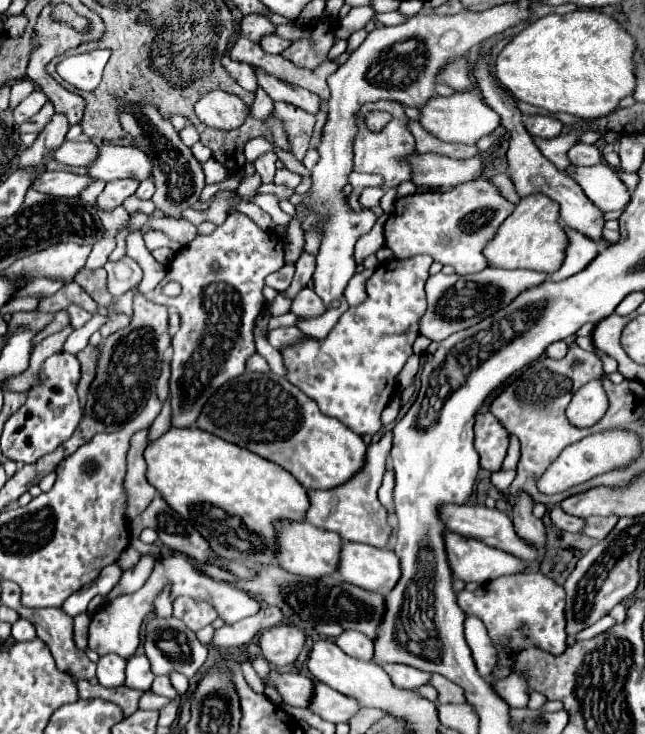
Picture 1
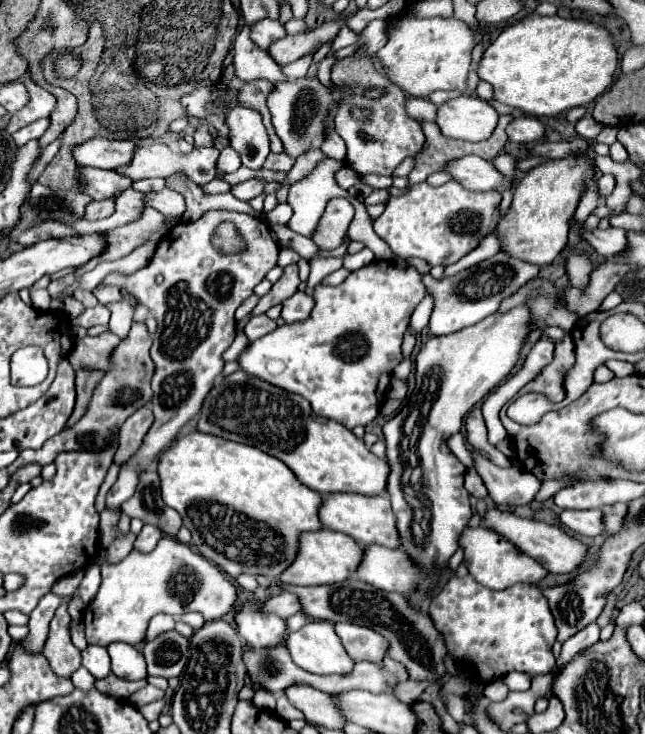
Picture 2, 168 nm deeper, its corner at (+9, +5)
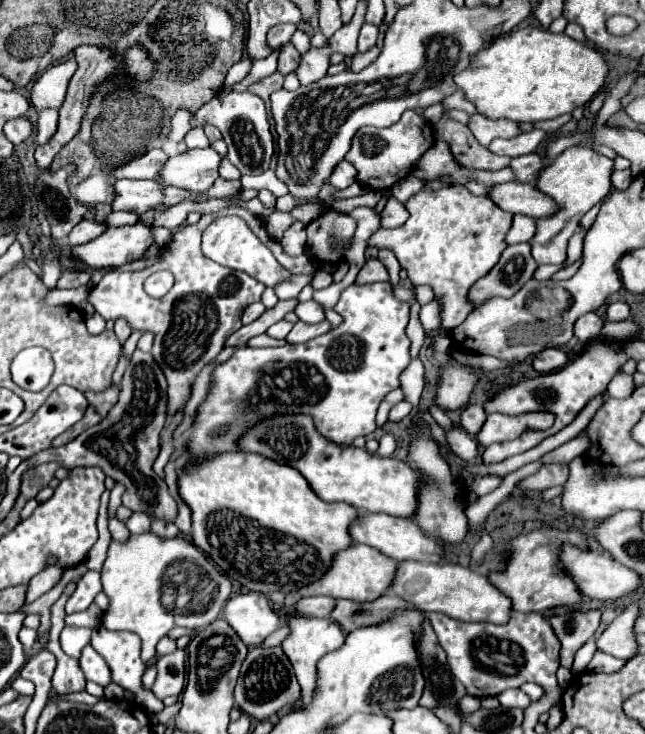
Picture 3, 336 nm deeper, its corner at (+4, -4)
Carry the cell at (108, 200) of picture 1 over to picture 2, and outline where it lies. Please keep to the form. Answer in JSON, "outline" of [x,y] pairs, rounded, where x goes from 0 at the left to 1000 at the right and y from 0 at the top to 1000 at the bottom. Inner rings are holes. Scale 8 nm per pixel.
{"outline":[[[160,271],[160,274],[141,274],[132,285],[129,298],[138,301],[150,301],[150,298],[163,298],[178,287],[178,274],[175,271]]]}

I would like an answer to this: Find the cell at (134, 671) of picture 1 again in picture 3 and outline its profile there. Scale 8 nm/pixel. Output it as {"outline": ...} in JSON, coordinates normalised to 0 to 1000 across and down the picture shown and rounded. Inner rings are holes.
{"outline":[[[152,853],[143,858],[143,883],[149,888],[155,888],[155,894],[167,902],[171,916],[174,916],[174,929],[208,943],[211,948],[211,959],[217,959],[220,965],[226,965],[229,973],[242,973],[254,965],[254,959],[233,943],[223,937],[220,932],[220,921],[226,916],[226,905],[217,896],[217,877],[214,877],[214,866],[202,864],[202,861],[164,861],[164,856]]]}

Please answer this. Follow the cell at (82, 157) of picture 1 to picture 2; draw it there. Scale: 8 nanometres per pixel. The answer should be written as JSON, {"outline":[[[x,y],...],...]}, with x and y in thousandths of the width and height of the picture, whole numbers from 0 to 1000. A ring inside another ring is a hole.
{"outline":[[[147,187],[129,198],[113,203],[113,214],[129,228],[150,230],[181,230],[188,225],[200,225],[209,206],[206,192],[178,192],[163,187]]]}

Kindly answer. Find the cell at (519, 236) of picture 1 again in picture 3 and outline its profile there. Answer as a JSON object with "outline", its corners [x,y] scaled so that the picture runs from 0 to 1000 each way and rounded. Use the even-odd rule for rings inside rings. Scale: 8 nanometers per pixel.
{"outline":[[[887,199],[874,204],[853,226],[847,226],[831,245],[831,256],[853,267],[865,278],[865,289],[853,297],[834,297],[831,300],[831,319],[822,327],[825,335],[825,351],[834,360],[871,360],[878,354],[878,335],[881,324],[893,316],[899,308],[902,294],[927,275],[943,267],[949,259],[946,237],[949,237],[949,221],[946,215],[921,207],[912,199]]]}

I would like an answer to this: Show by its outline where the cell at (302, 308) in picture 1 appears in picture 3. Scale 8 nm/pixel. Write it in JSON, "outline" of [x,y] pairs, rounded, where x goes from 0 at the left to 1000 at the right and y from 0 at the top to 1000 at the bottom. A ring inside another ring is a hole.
{"outline":[[[462,436],[456,441],[456,447],[450,450],[450,455],[443,458],[443,466],[450,469],[465,469],[465,466],[474,466],[474,463],[484,463],[487,458],[496,458],[496,455],[505,455],[512,450],[512,439],[509,436],[499,436],[493,441],[474,441],[468,436]]]}

